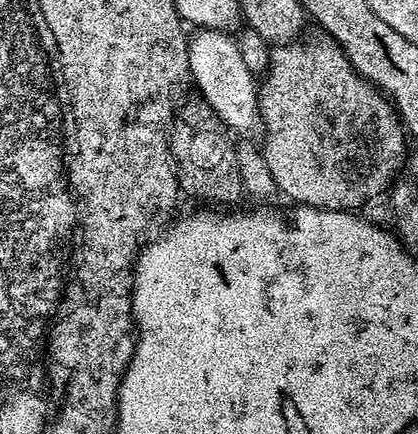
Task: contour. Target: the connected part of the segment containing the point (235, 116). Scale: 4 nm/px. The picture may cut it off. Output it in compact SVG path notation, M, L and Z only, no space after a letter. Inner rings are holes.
M200 28L189 38L187 60L190 65L190 78L196 83L202 100L216 111L228 130L240 136L258 132L261 127L256 78L247 69L241 56L238 40L228 32Z

